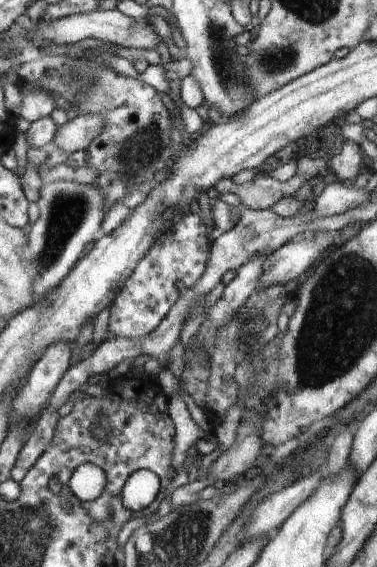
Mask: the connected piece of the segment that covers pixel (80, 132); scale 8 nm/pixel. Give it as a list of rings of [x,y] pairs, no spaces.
[[[78,113],[56,130],[50,148],[70,151],[70,154],[78,150],[85,151],[92,139],[98,137],[102,131],[104,123],[100,115]]]

